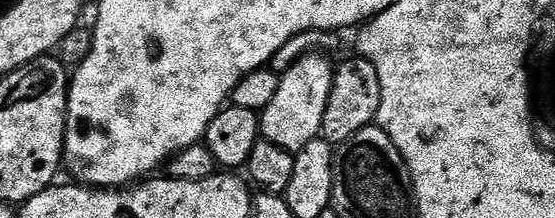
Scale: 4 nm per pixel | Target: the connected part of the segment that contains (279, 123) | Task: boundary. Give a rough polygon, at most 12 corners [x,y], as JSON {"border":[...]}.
{"border":[[323,53],[302,55],[261,112],[266,142],[298,153],[320,138],[333,85]]}

